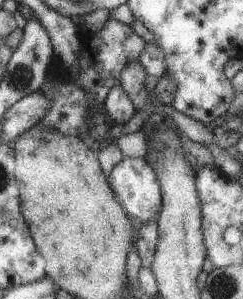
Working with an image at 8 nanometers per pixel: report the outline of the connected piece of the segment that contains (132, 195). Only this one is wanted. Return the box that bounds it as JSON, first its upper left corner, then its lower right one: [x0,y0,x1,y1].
[110,157,163,223]

